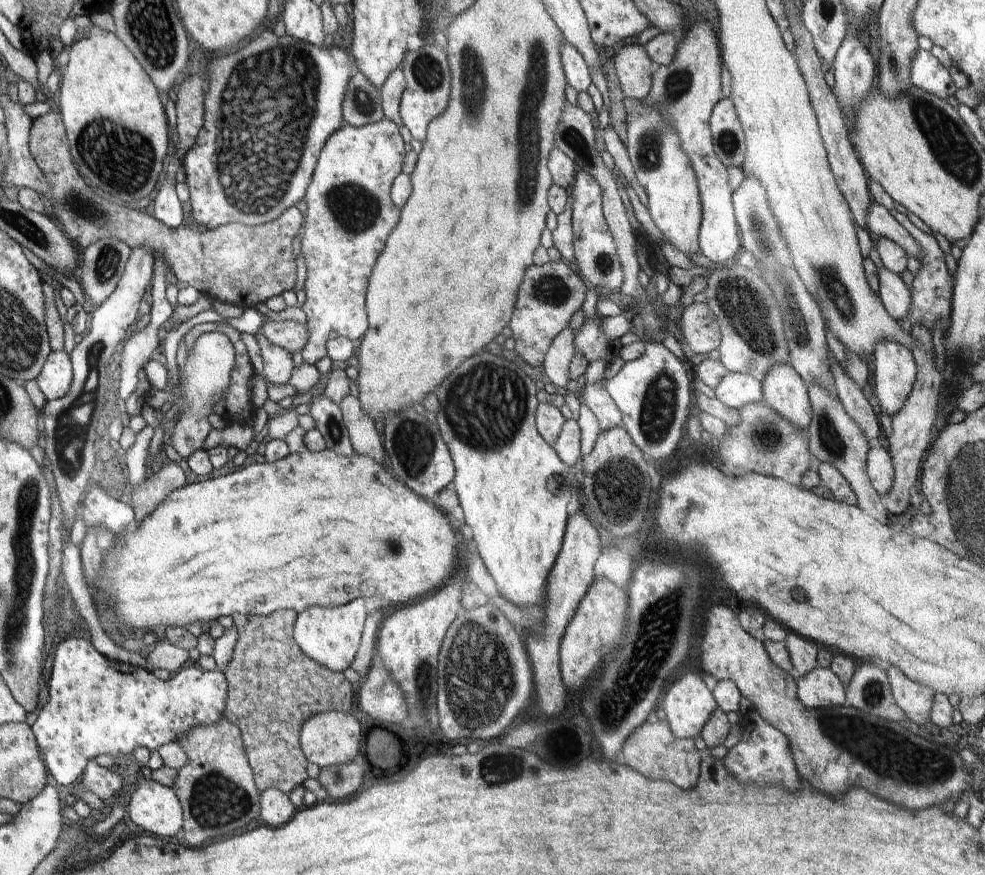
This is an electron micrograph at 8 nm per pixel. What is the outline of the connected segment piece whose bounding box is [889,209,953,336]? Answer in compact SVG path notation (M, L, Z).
M896 209L889 210L890 214L913 236L913 239L921 246L920 271L918 276L914 277L911 292L911 313L908 316L907 325L914 323L922 323L926 325L932 333L934 323L938 318L942 318L942 323L945 324L943 334L947 331L950 314L950 299L953 287L953 277L948 273L946 267L946 260L942 250L933 235L924 233L918 229L906 215L896 211Z

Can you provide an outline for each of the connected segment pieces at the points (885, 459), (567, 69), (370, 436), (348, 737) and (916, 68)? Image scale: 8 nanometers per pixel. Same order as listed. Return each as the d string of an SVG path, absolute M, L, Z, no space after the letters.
M872 443L867 454L867 473L874 490L882 497L892 488L895 470L889 452L877 443Z
M568 41L561 44L561 63L567 84L578 93L586 92L592 83L590 70L584 57Z
M348 393L339 404L343 419L356 454L371 456L386 464L385 450L373 419L364 414L358 397Z
M342 711L317 714L302 724L299 732L300 748L309 762L319 766L320 769L332 765L353 763L362 746L360 743L360 736L362 736L360 723L352 714Z
M920 49L910 67L911 84L948 102L957 91L948 69L930 51Z

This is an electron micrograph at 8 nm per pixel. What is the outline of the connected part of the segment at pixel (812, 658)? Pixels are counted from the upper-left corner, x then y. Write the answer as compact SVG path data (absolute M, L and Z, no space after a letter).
M788 630L784 643L788 649L790 660L798 673L798 678L818 667L817 654L820 646L814 641Z

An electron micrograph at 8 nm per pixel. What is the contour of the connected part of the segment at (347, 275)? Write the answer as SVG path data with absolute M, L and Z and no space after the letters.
M384 118L361 127L343 124L329 136L322 147L303 198L306 200L307 213L303 217L301 252L306 258L307 297L301 309L307 316L309 337L301 353L307 363L315 365L327 355L326 342L332 330L351 341L362 338L368 330L365 296L369 278L390 231L398 224L401 215L401 210L391 199L391 186L393 180L402 172L402 160L406 154L404 143L398 126Z

